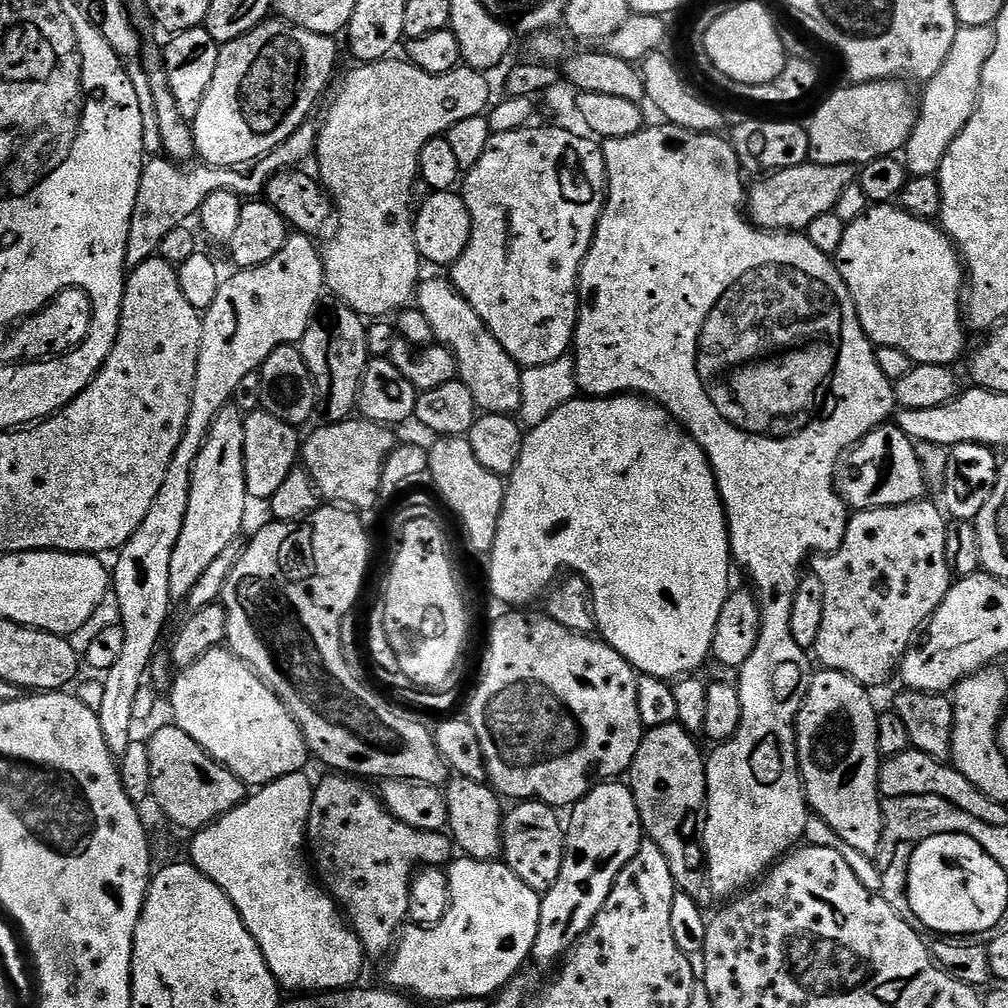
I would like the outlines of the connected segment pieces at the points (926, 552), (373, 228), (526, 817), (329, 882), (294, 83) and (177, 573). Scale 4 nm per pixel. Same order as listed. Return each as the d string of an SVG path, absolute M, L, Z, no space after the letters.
M923 499L893 508L867 508L865 512L856 512L849 519L842 546L838 546L836 552L813 555L810 560L811 571L822 582L822 590L826 590L815 659L820 659L827 671L846 674L869 690L875 690L891 676L893 679L900 660L954 583L952 571L946 566L949 521L935 503L928 503Z
M396 59L360 64L341 82L328 108L328 117L323 117L314 153L314 161L320 167L318 179L334 205L335 219L340 219L340 229L322 248L324 282L339 303L353 308L361 318L388 318L413 303L413 284L407 264L420 260L414 238L412 187L420 175L422 146L443 137L450 126L465 118L485 115L493 99L488 89L489 77L473 68L458 67L446 74L426 74L426 70L418 70L407 59Z
M525 800L507 809L502 820L502 860L526 886L541 894L548 892L558 882L558 870L562 870L564 857L564 834L566 831L559 820L557 809L541 800Z
M344 774L328 775L332 776L326 777L321 784L317 783L312 794L306 848L319 883L342 909L365 953L369 957L384 958L389 955L398 933L408 920L414 873L421 866L447 865L454 856L454 841L451 835L444 832L423 832L406 826L406 822L398 822L398 818L385 810L379 795L373 789L371 792L363 788L359 779Z
M269 18L242 38L223 45L214 70L214 82L210 82L202 106L198 106L198 114L190 122L197 157L214 168L239 169L261 160L274 146L282 146L298 126L310 119L312 107L327 90L336 68L336 42L333 37L289 24L283 18Z
M234 406L223 408L214 418L214 426L210 426L210 434L202 446L202 454L198 454L198 462L194 462L194 470L190 478L190 506L186 506L186 522L182 522L182 535L178 537L178 546L174 546L174 555L170 557L170 594L173 601L187 601L190 590L194 590L194 582L202 578L206 566L226 550L226 546L237 543L240 531L244 528L244 515L248 512L250 497L246 490L246 466L244 465L244 447L246 446L246 430L244 416Z

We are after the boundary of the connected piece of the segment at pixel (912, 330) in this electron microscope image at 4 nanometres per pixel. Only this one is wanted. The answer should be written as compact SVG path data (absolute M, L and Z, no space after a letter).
M891 203L879 206L869 207L867 212L863 212L858 219L853 220L847 225L842 238L842 246L837 250L834 263L840 269L840 277L844 279L844 284L848 287L850 298L856 307L856 313L860 319L860 325L868 339L873 345L885 348L886 346L894 346L894 350L902 350L902 354L906 354L913 362L918 364L947 364L955 365L955 360L964 352L964 332L966 333L966 324L962 319L962 293L966 288L966 269L960 259L960 253L957 252L952 239L947 236L944 229L937 226L930 220L919 220L909 215L908 212L900 211L899 207L893 206Z

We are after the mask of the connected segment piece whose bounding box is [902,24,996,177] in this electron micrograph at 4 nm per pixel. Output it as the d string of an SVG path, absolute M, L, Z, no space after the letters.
M993 25L957 27L950 54L946 54L946 62L942 62L942 70L938 70L938 74L923 85L924 97L918 100L912 137L902 149L902 163L909 177L936 176L939 173L942 158L946 158L954 138L962 134L966 122L970 122L974 114L976 103L980 100L982 70L990 54L994 54L995 45L996 30Z

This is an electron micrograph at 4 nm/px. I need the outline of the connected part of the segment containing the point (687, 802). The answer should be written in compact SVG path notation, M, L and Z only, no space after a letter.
M679 722L647 729L630 769L630 787L645 837L666 854L677 889L699 897L706 888L702 821L708 803L708 783L704 773L706 756L700 753L696 740Z

